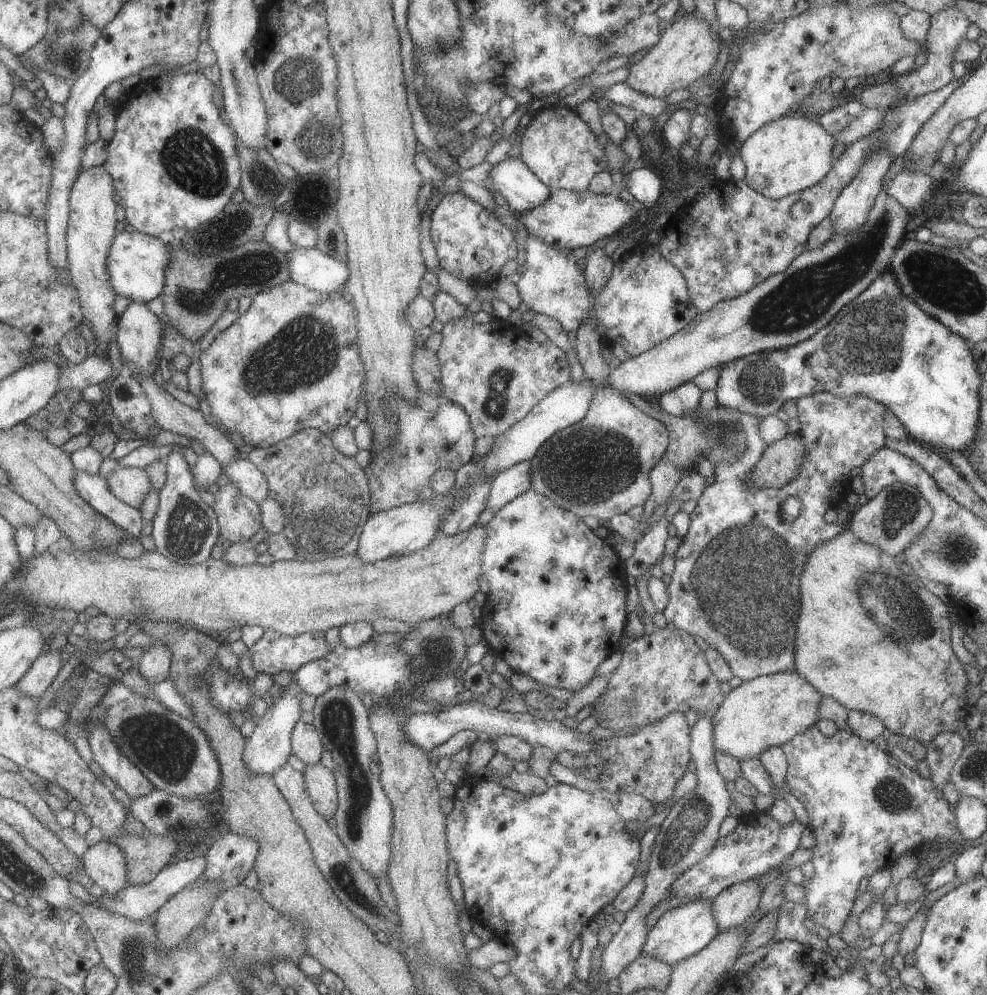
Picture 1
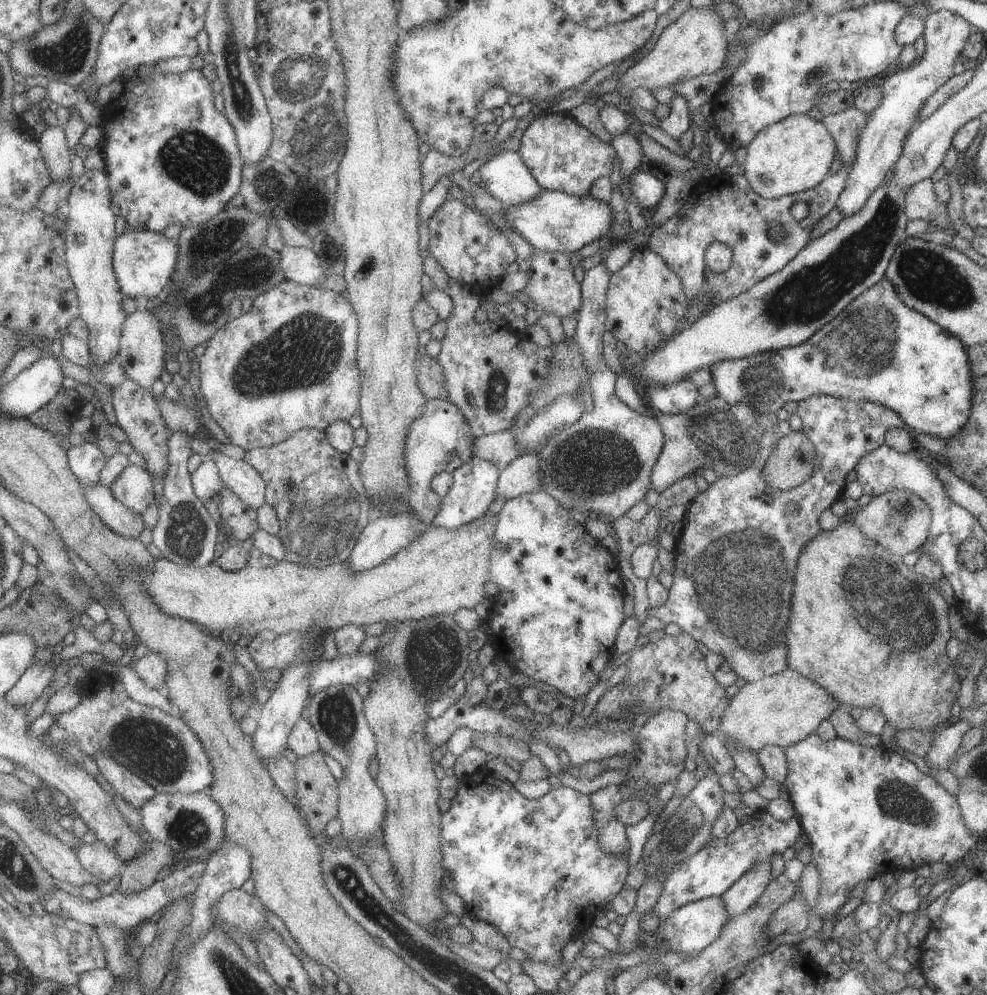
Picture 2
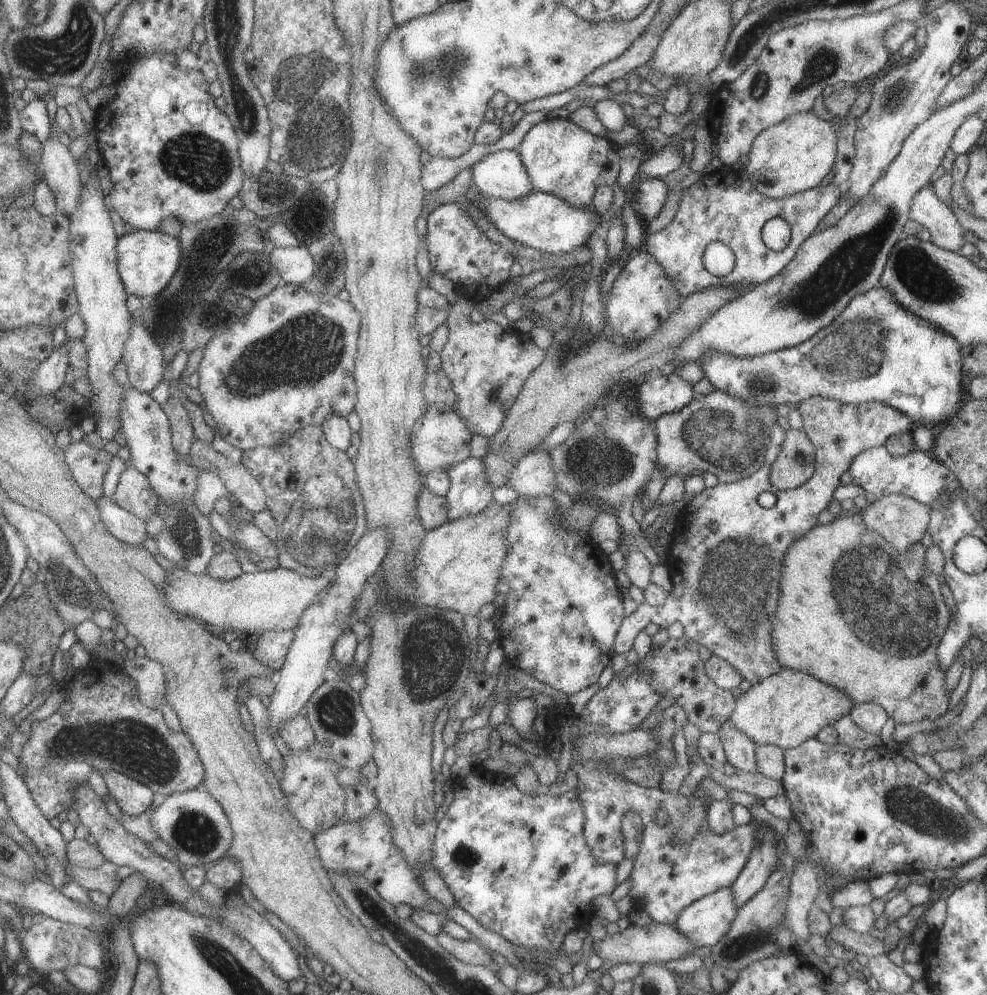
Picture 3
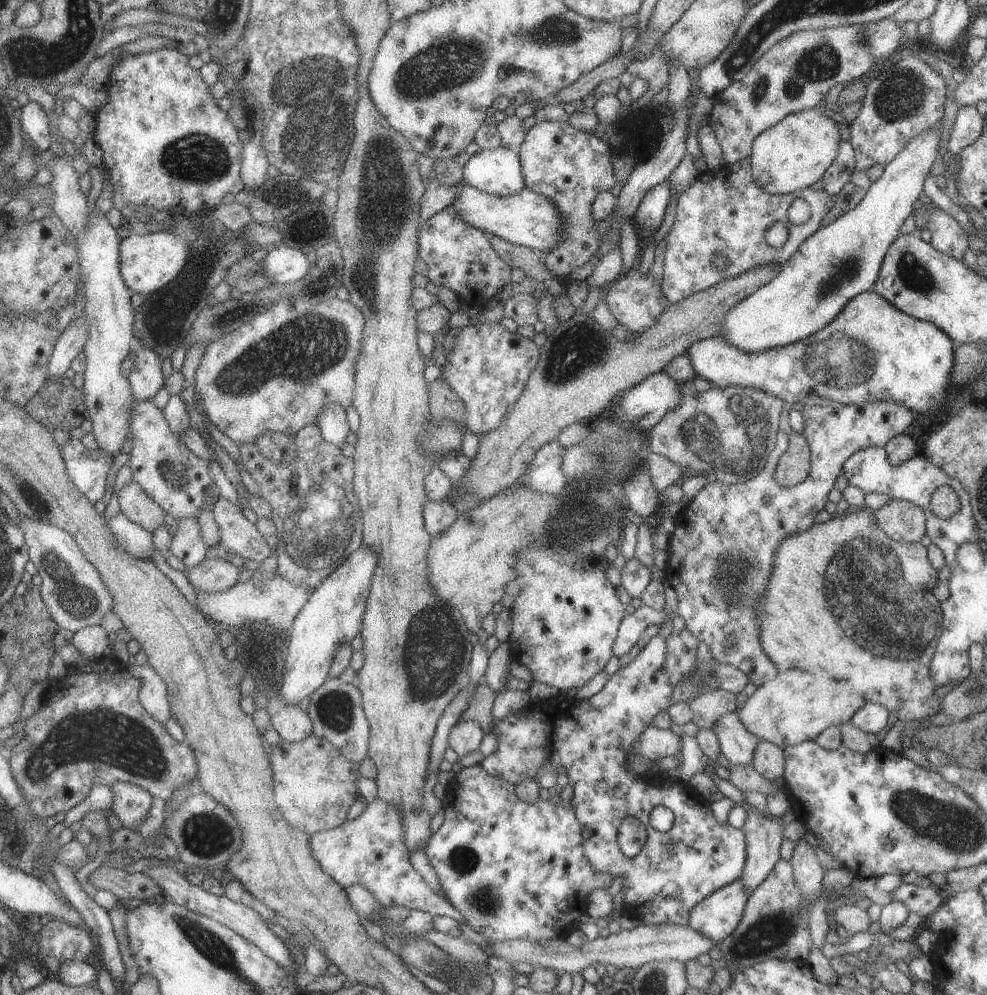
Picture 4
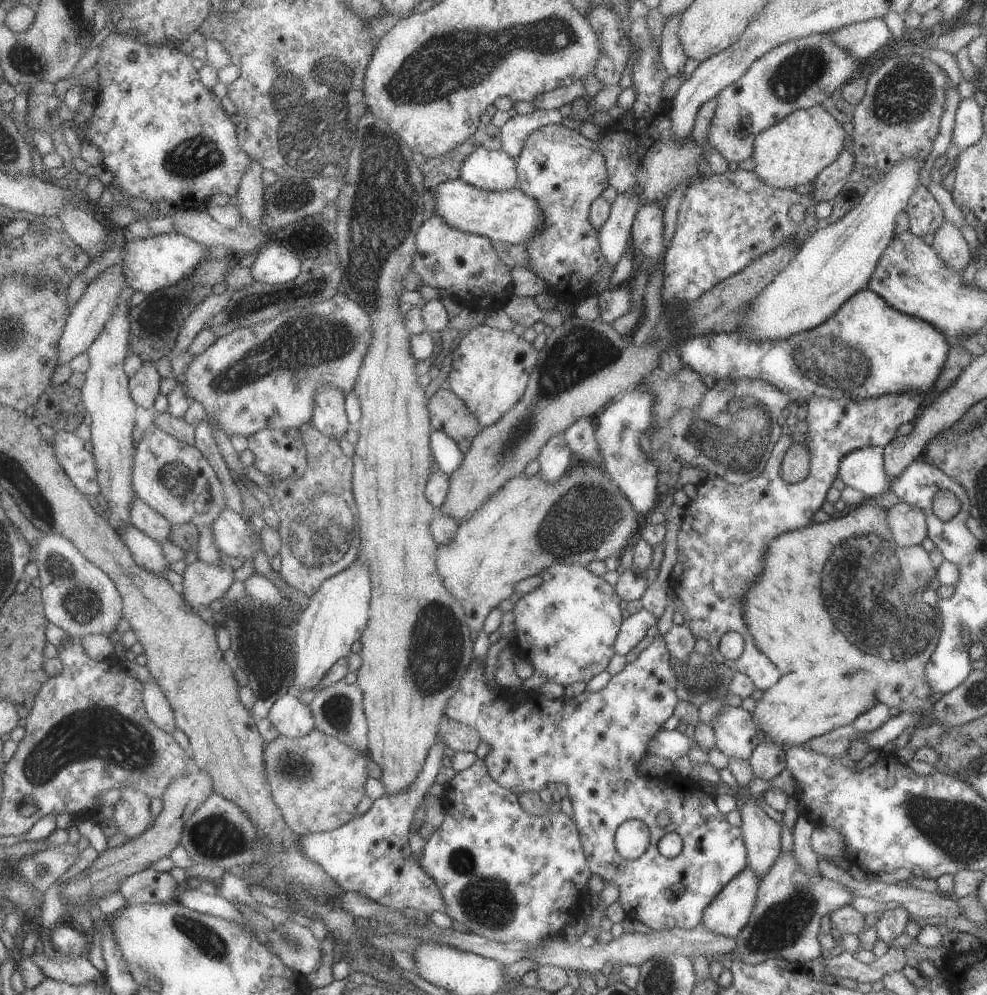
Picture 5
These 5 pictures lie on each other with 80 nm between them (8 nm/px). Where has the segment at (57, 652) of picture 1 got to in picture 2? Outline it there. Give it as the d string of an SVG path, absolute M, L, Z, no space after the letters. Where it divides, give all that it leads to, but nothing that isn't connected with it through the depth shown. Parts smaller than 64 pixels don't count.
M33 664L6 695L7 702L14 707L30 707L49 686L57 664Z

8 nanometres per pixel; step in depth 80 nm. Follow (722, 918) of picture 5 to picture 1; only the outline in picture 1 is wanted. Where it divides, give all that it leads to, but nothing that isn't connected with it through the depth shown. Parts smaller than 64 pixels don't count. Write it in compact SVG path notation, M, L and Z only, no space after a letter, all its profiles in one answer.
M697 899L695 902L687 902L664 912L653 928L646 932L642 947L642 952L645 953L643 956L671 966L706 948L718 934L709 904L709 900Z

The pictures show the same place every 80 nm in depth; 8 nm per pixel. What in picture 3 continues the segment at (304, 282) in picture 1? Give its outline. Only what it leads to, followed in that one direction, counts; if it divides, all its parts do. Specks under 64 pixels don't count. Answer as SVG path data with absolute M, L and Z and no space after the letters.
M275 247L268 259L282 283L298 285L312 276L315 270L313 259L306 247Z

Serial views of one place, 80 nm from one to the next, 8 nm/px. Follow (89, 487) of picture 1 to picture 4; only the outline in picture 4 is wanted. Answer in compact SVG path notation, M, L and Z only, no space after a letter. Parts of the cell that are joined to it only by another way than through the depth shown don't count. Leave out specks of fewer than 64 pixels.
M123 512L111 517L107 522L132 557L142 561L153 558L153 552L157 548L154 545L154 536L151 531L148 531L143 525L135 524Z

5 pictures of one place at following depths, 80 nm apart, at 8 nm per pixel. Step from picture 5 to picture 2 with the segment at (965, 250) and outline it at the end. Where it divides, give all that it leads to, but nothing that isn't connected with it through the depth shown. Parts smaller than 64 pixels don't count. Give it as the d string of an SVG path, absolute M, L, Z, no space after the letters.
M930 179L915 183L904 194L904 211L908 220L929 223L931 227L943 233L943 245L953 249L950 241L955 231L951 227L945 206L946 204L937 200Z

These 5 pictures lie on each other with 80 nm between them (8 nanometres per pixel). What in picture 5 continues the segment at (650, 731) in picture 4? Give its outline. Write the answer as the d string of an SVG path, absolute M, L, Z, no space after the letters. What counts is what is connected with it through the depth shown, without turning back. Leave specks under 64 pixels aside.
M660 729L647 742L646 754L657 755L673 761L683 758L687 754L687 750L691 750L691 744L696 743L692 738L687 738L685 733Z

